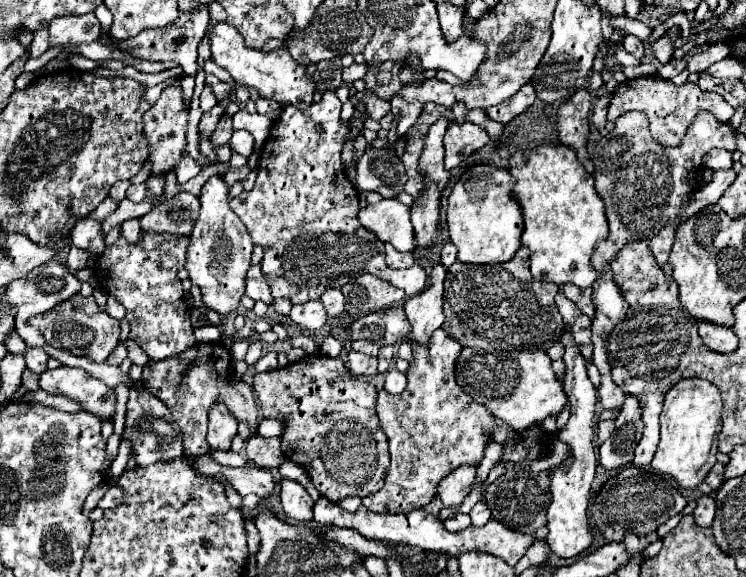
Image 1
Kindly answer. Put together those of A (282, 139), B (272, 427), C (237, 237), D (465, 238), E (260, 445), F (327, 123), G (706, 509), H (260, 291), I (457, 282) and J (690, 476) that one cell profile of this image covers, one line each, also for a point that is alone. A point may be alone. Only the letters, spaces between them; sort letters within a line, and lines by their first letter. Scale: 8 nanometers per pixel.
A F
B
C
D
E
G
H
I
J

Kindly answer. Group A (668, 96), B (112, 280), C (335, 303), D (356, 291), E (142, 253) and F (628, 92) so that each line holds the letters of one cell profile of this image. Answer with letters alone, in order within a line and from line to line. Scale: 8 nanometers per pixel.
A F
B E
C
D

